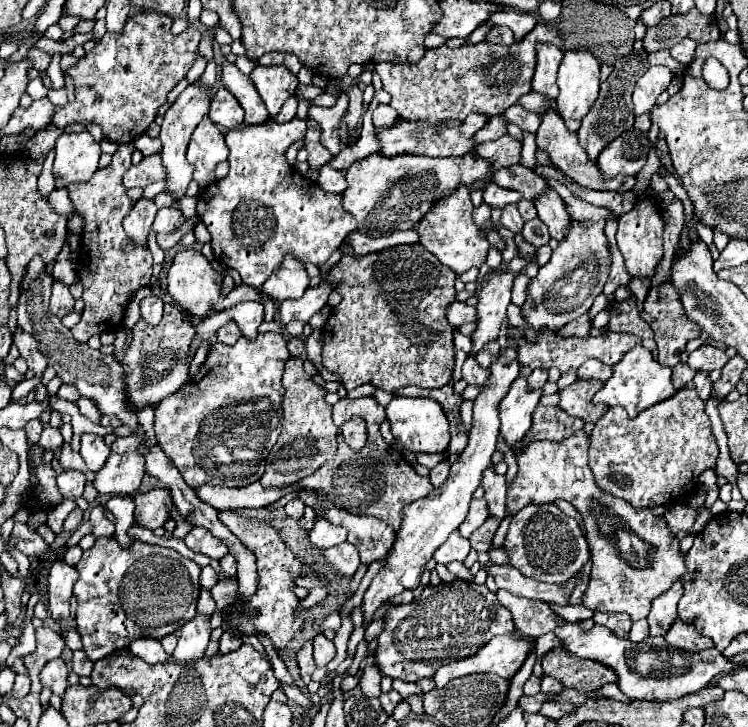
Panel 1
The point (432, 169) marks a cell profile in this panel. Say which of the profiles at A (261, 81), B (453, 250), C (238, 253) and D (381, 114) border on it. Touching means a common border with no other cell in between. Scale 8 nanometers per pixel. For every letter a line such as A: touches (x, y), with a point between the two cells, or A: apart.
A: apart
B: touches (422, 216)
C: touches (348, 212)
D: apart

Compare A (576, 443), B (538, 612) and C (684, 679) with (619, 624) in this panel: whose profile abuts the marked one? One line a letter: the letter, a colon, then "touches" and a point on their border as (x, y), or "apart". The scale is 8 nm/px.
A: touches (616, 612)
B: apart
C: touches (611, 631)

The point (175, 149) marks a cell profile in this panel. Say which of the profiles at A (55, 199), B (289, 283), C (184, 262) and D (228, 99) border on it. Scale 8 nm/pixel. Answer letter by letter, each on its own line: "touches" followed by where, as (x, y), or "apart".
A: apart
B: apart
C: apart
D: touches (209, 106)

